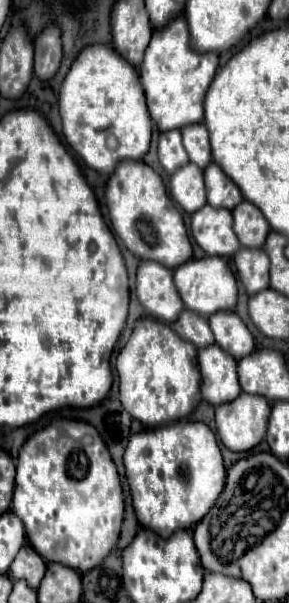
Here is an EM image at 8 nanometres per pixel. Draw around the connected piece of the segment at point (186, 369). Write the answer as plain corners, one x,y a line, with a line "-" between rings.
142,317
136,321
128,343
116,357
116,371
124,409
146,427
184,419
194,413
202,401
196,347
178,339
178,333
172,331
170,325
158,323
158,319

